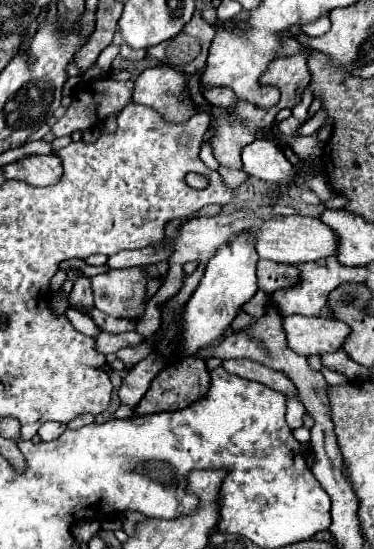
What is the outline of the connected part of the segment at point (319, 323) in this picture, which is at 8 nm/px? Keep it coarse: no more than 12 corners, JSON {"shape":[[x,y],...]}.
{"shape":[[284,317],[288,347],[310,357],[340,349],[338,319]]}

